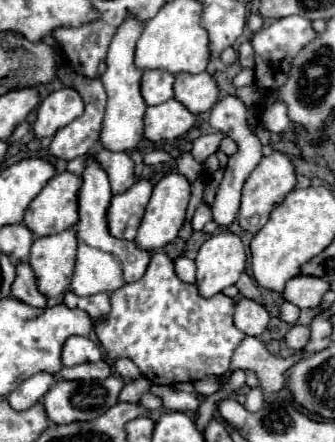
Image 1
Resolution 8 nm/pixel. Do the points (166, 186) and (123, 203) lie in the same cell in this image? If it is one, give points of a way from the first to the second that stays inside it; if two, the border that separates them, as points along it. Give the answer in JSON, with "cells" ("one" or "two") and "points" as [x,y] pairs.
{"cells":"two","points":[[132,241],[137,234],[137,229],[145,214],[147,203],[151,198],[153,181]]}

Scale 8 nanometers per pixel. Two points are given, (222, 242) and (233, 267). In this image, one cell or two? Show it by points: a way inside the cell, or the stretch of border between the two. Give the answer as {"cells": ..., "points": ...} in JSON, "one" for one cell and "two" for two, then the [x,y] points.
{"cells":"one","points":[[226,263]]}

